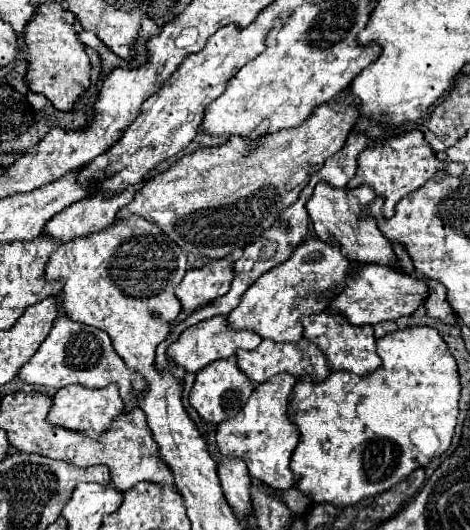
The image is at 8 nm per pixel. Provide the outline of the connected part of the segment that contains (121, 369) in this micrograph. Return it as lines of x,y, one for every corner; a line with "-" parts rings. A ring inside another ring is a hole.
59,317
53,323
49,335
39,345
37,353
17,373
17,377
23,383
51,387
51,389
61,389
71,383
77,383
89,389
103,389
107,385
117,385
127,411
133,411
133,407
137,407
139,399
143,397
143,393
137,395
133,389
133,375
135,371
131,371
123,363
123,359
115,353
111,337
105,331
95,329
91,325
75,323
69,317

